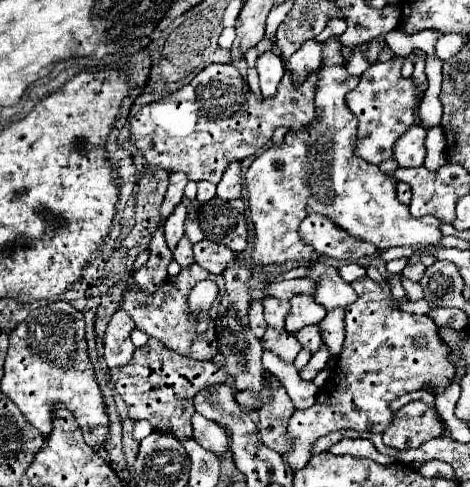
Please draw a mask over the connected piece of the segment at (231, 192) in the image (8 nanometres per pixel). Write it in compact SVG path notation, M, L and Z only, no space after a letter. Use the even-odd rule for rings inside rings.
M232 161L228 165L228 169L224 171L224 177L222 181L218 183L218 197L220 199L236 199L240 197L240 191L242 191L242 163L240 161Z

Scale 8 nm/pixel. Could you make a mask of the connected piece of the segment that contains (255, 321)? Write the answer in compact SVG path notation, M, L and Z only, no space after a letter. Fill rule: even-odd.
M252 301L250 305L250 313L248 313L248 319L250 319L250 327L252 327L252 333L260 339L266 331L266 321L264 321L264 315L262 315L262 303L260 301Z

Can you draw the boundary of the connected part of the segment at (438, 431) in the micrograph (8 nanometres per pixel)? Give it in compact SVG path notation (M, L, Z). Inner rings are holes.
M412 401L404 405L388 425L384 435L384 445L394 449L416 449L424 441L440 437L444 433L444 423L438 411L424 401Z

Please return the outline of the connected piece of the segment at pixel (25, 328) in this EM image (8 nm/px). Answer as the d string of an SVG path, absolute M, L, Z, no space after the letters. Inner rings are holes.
M66 301L48 303L38 319L28 319L10 333L10 347L4 363L2 393L8 395L24 417L44 435L52 433L52 411L62 403L74 413L92 447L104 449L110 439L110 419L88 357L84 315Z

